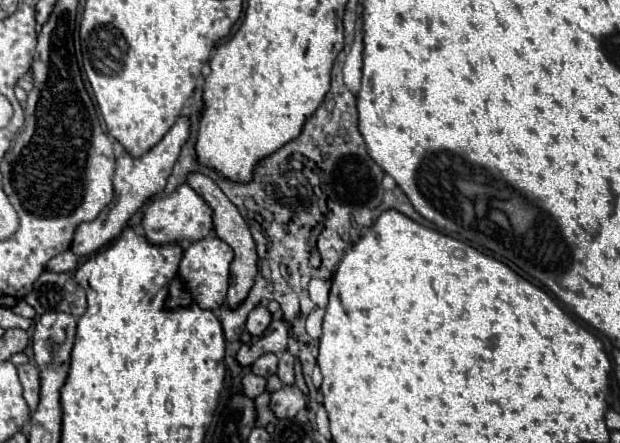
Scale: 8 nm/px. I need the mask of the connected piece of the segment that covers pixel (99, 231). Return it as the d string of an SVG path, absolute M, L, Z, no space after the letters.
M181 116L177 118L177 122L171 126L171 130L161 138L161 142L157 142L149 152L145 152L143 156L135 158L129 156L127 152L123 156L117 158L117 168L115 168L115 176L113 176L113 188L115 188L115 198L113 202L97 216L97 220L93 222L83 222L73 238L71 250L77 256L89 256L95 254L101 246L107 246L113 238L117 238L121 234L121 230L125 228L125 224L129 222L129 218L143 206L143 202L147 198L151 198L153 194L159 194L165 188L167 176L171 174L171 168L181 152L181 146L185 144L185 140L189 138L189 118Z

